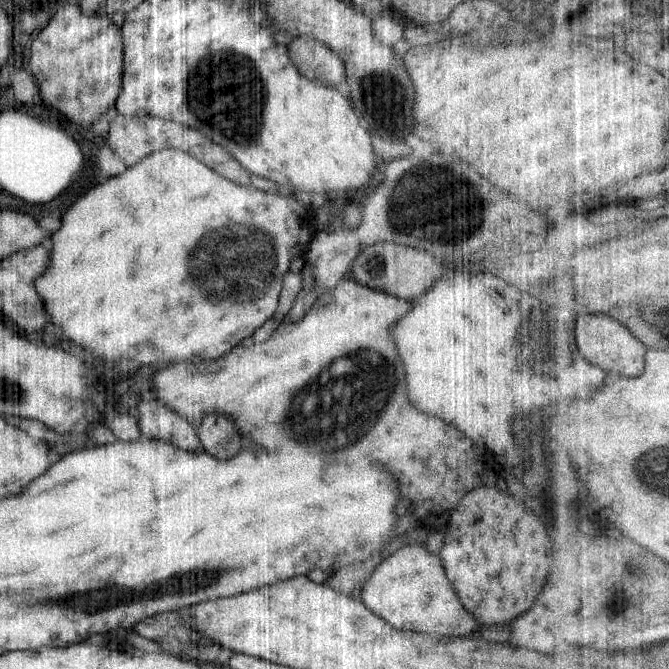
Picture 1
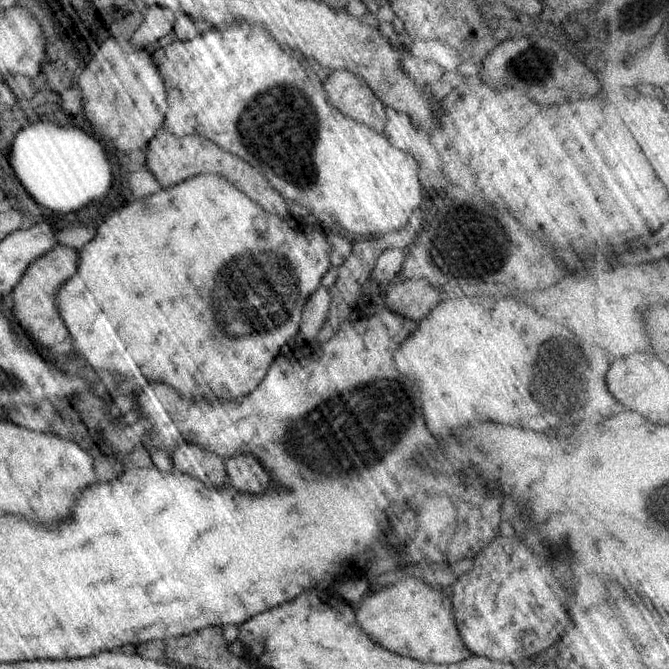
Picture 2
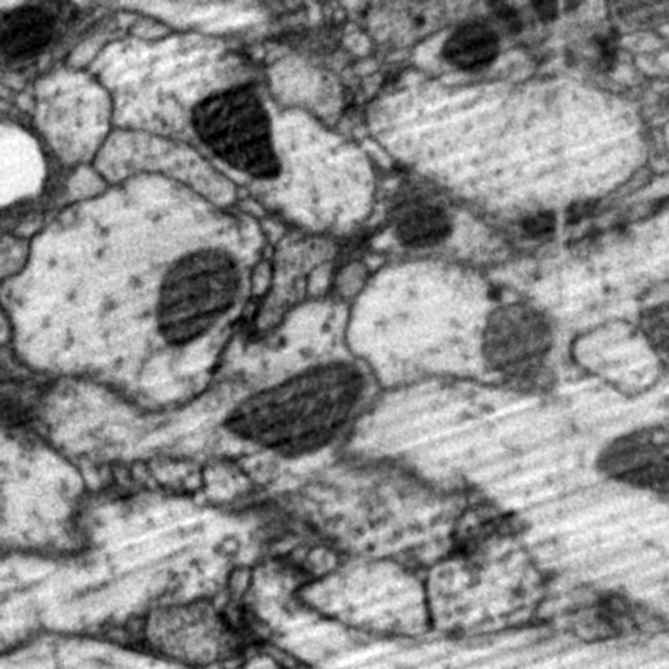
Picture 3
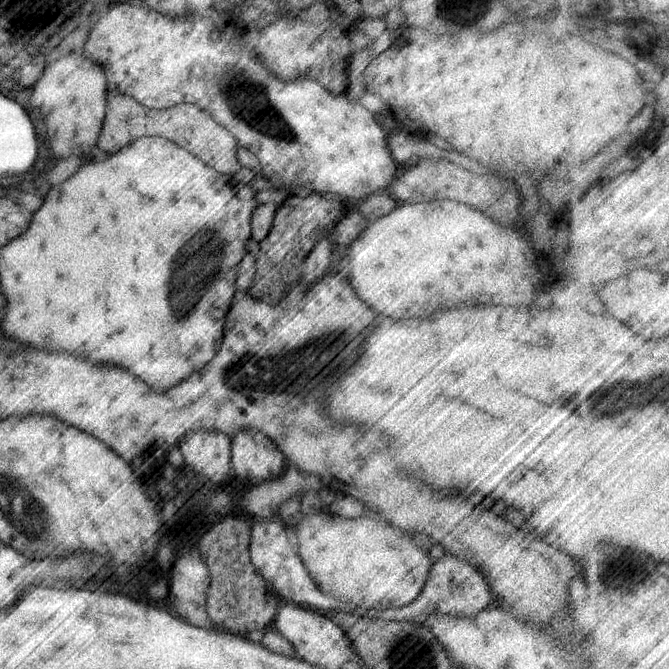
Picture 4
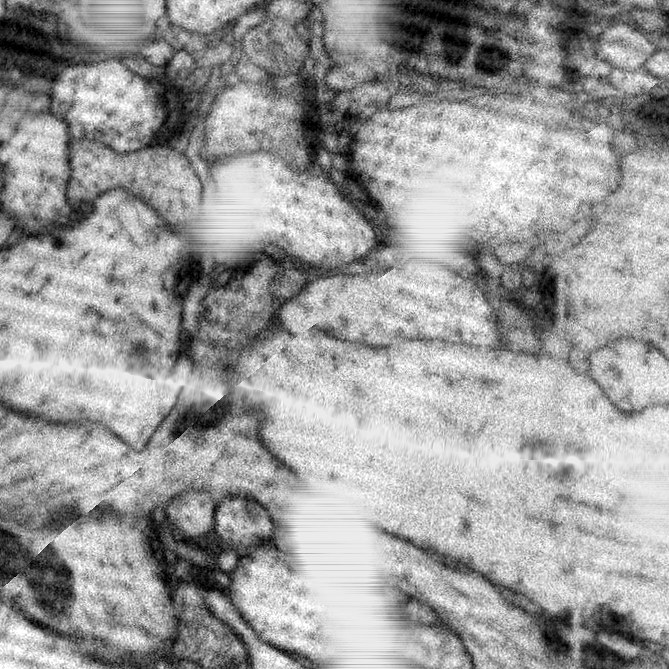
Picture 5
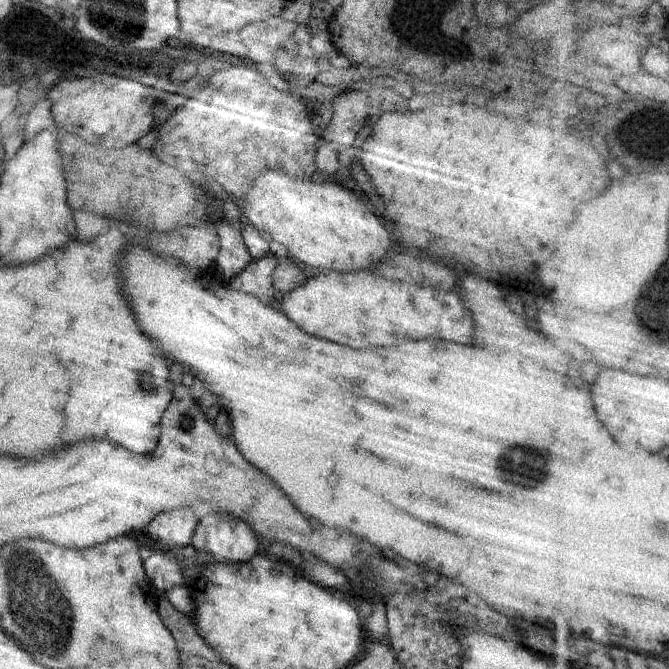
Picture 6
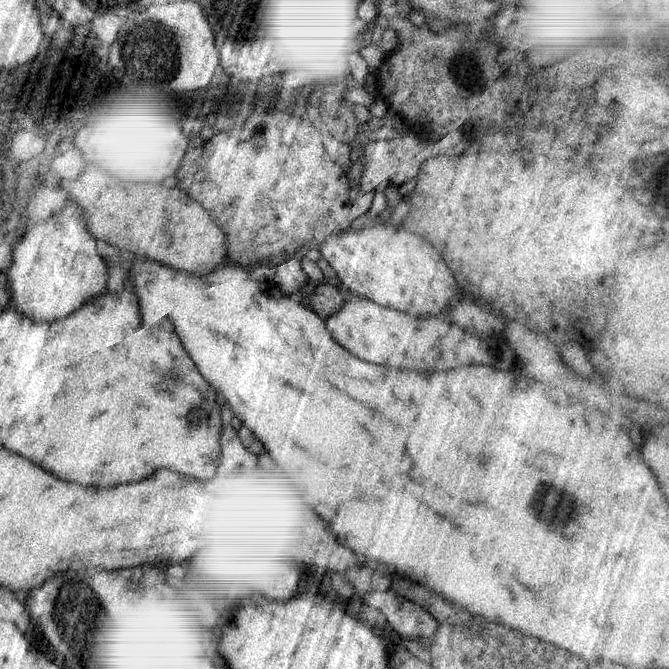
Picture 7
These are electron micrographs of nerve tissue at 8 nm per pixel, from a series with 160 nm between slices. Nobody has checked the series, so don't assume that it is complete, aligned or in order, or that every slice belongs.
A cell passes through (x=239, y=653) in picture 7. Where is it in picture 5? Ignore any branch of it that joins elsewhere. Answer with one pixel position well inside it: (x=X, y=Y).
(x=300, y=607)

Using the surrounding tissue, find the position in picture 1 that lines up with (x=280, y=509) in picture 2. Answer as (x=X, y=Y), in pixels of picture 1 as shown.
(x=254, y=491)

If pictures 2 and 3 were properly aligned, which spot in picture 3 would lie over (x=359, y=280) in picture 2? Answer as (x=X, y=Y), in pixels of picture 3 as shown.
(x=320, y=258)

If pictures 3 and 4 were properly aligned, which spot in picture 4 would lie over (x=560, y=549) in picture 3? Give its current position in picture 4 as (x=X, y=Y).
(x=589, y=488)

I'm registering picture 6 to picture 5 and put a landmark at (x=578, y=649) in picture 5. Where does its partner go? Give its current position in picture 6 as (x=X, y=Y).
(x=563, y=654)

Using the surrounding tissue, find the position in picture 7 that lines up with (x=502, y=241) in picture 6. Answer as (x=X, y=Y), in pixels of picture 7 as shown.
(x=562, y=276)

